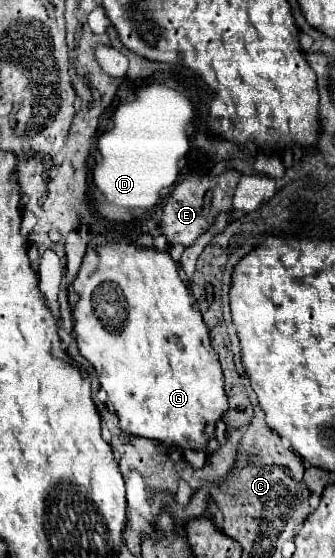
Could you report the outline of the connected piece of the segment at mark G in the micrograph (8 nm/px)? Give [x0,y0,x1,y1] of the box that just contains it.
[74,234,228,450]

